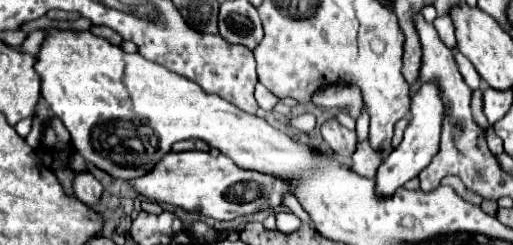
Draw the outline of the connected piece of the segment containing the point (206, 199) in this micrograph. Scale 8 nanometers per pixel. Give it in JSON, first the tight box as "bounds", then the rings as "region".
{"bounds":[128,151,284,221],"region":[[[170,151],[148,175],[132,179],[128,183],[144,199],[170,203],[174,207],[212,217],[216,221],[230,221],[240,215],[276,207],[280,205],[280,193],[284,191],[284,183],[280,183],[280,179],[260,175],[258,171],[240,169],[226,155],[212,157],[204,151]]]}

